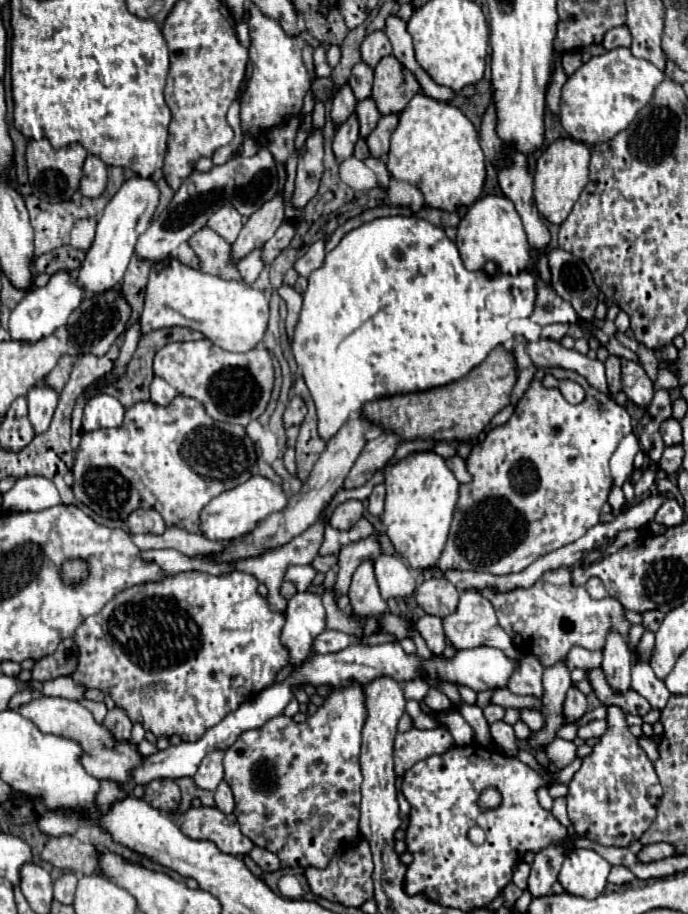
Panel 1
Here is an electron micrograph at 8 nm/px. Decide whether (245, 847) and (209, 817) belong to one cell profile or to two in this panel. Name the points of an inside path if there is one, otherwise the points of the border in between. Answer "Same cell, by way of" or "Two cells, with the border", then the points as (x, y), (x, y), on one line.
Same cell, by way of (239, 848), (234, 840), (230, 835)

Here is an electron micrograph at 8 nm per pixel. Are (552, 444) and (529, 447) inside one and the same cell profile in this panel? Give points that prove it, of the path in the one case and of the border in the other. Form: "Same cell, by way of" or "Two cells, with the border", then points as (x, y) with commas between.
Same cell, by way of (545, 451)

